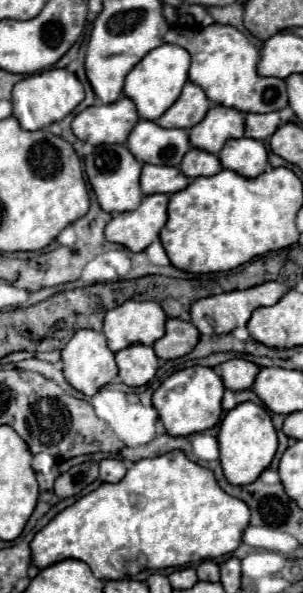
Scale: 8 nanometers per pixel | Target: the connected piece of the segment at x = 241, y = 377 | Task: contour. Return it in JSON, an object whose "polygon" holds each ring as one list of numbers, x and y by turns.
{"polygon":[[231,359,219,365,223,383,231,391,245,391,253,387,253,381,259,373,259,365,245,359]]}

